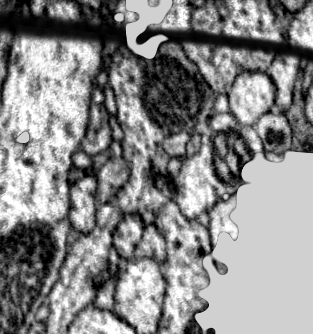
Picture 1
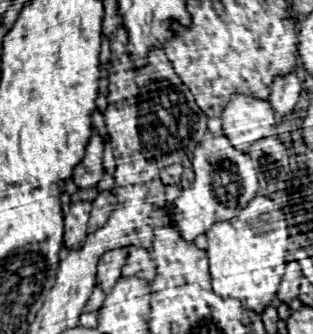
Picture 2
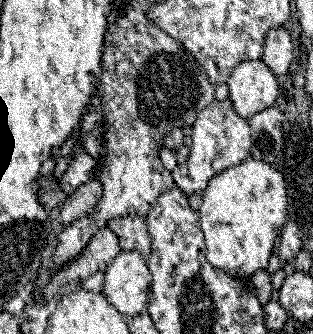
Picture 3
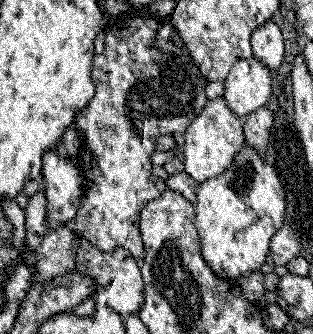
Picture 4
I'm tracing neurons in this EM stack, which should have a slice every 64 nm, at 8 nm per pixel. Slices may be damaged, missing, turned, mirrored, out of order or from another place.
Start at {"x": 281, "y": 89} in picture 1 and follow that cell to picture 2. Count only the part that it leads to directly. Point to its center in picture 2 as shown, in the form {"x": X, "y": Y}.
{"x": 285, "y": 89}

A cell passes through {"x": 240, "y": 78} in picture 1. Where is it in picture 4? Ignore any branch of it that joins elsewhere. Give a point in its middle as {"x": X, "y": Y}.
{"x": 249, "y": 85}

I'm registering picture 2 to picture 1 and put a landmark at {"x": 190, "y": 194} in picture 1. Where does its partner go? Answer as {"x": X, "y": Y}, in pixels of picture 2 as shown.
{"x": 187, "y": 225}

